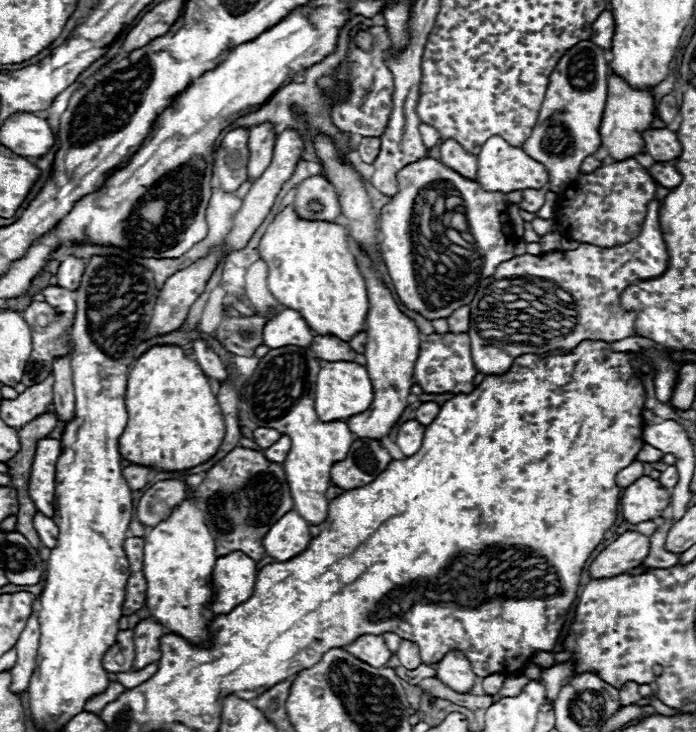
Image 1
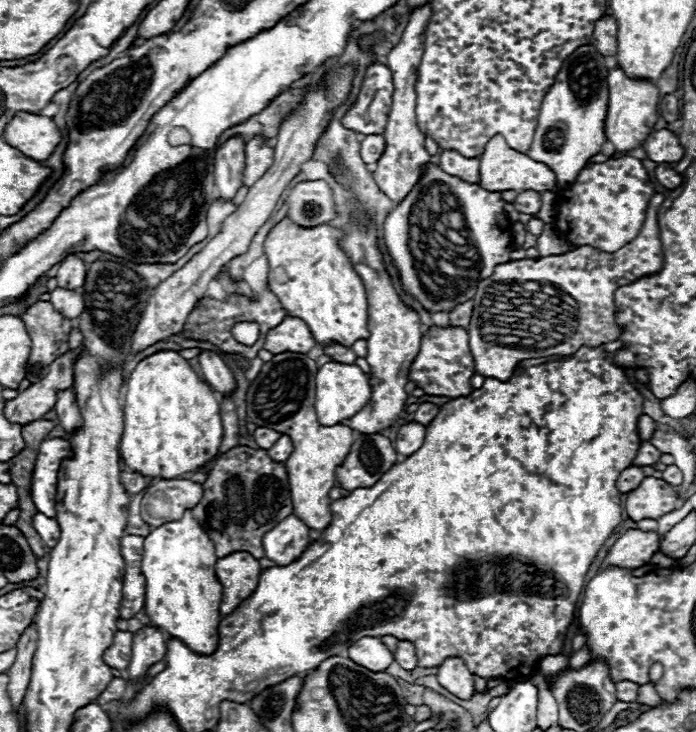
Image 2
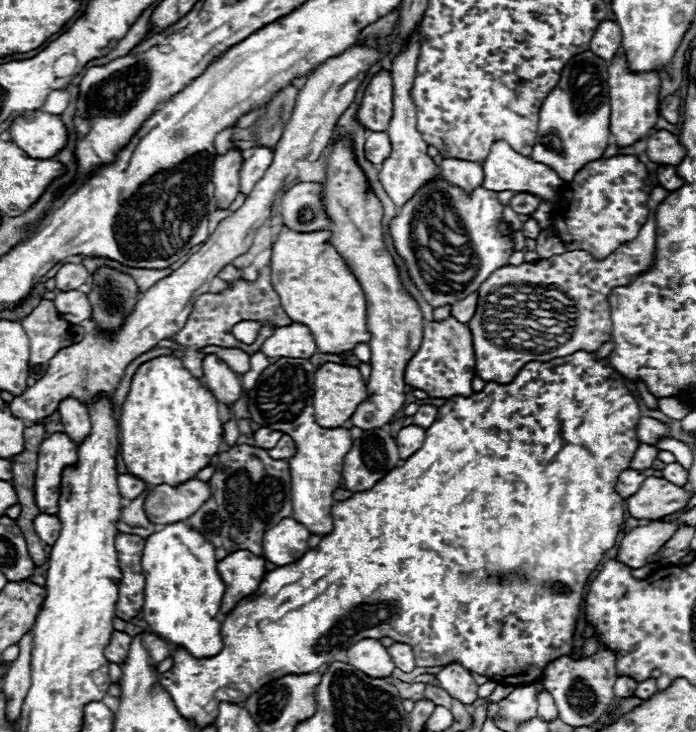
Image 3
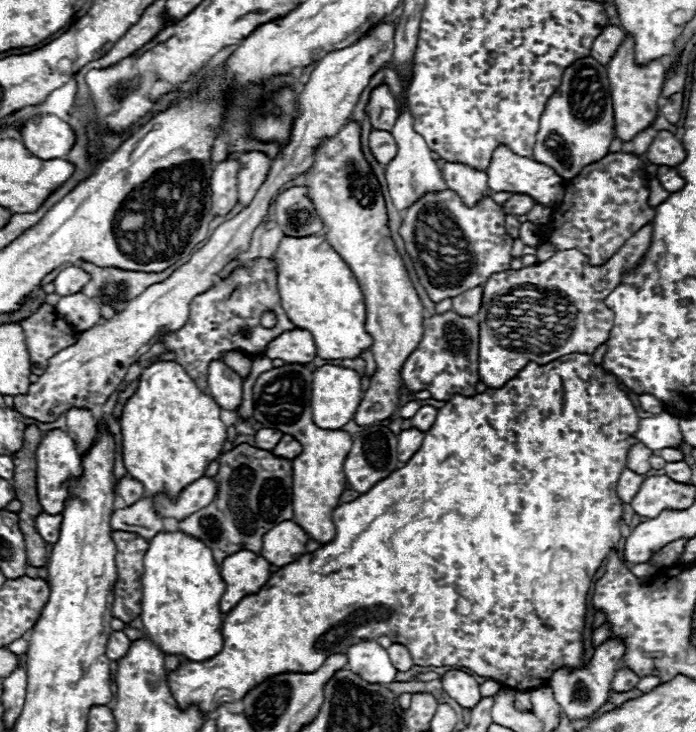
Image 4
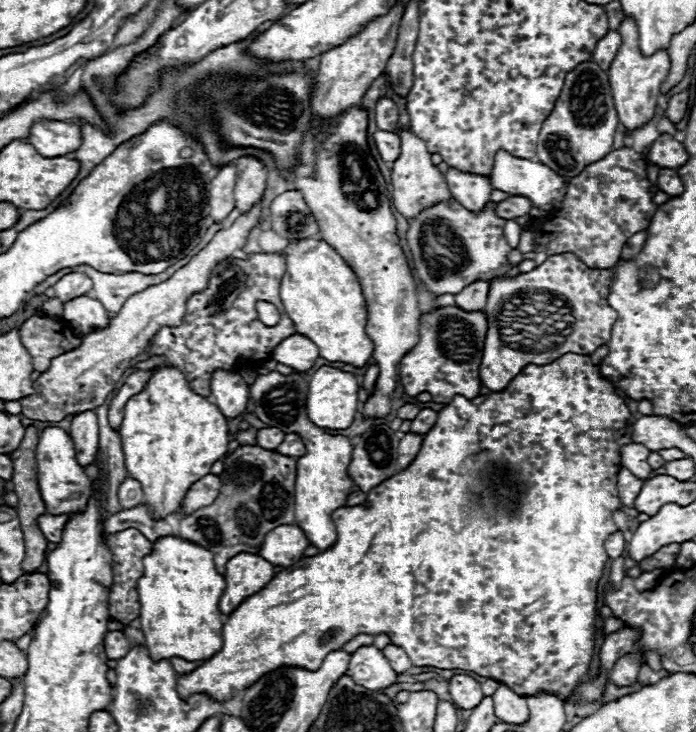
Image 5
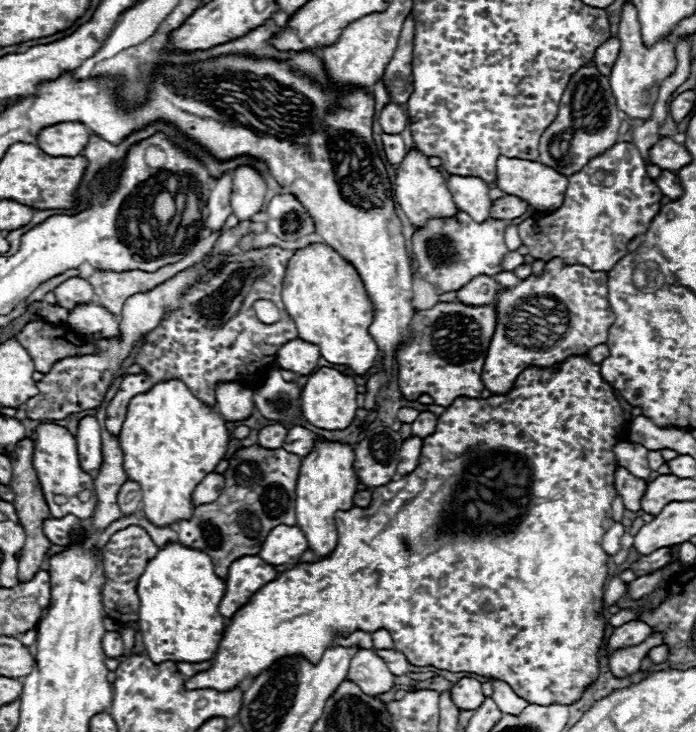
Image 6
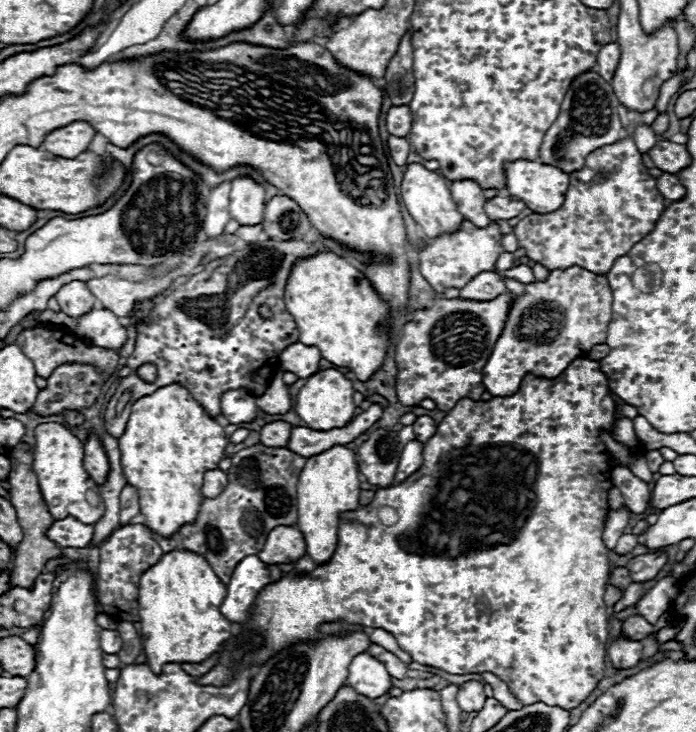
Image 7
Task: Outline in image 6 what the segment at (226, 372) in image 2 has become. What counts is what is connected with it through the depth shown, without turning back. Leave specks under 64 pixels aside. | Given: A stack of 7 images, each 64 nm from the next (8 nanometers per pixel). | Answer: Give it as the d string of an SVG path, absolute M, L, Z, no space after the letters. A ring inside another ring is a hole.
M218 382L216 384L216 410L226 420L244 420L252 414L252 388L244 382Z

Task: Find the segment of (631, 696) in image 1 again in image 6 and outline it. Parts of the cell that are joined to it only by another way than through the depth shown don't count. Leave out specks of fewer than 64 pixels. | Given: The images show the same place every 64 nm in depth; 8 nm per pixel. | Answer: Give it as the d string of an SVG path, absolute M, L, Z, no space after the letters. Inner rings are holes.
M656 633L648 637L644 642L632 646L632 648L622 648L618 650L612 658L610 658L610 672L616 678L626 678L638 672L642 658L646 656L646 652L655 646L663 643L663 634Z

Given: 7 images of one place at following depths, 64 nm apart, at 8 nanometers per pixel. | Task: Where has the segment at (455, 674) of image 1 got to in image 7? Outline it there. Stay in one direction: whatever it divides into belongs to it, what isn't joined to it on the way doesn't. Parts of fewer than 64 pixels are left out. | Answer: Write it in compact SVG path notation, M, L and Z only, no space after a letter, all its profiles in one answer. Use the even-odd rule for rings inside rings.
M468 680L468 682L464 682L462 690L458 690L456 700L464 712L478 712L484 706L486 694L484 694L484 688L480 682Z

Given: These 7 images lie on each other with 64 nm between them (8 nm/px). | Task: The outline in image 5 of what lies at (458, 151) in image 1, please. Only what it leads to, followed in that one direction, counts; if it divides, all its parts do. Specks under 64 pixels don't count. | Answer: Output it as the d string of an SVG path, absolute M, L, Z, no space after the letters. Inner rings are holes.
M448 168L444 174L448 188L452 196L470 212L482 210L486 202L490 202L490 180L480 174L470 174L470 172L460 172L456 168Z

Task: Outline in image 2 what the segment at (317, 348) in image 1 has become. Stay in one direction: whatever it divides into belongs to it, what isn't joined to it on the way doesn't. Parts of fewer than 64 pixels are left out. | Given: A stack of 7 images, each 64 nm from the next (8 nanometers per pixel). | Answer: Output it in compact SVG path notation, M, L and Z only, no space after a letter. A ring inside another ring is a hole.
M330 344L330 346L322 346L324 354L330 356L332 360L336 362L344 362L344 364L352 364L356 360L356 354L352 352L352 348L346 348L346 346L340 346L340 344Z

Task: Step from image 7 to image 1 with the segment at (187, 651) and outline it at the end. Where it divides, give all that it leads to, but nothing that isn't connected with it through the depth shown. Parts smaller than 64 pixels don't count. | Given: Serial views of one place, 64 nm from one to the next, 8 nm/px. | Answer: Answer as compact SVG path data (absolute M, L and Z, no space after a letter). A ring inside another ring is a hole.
M186 494L172 514L158 522L144 538L144 578L148 582L146 606L152 618L166 626L166 630L204 646L210 642L206 630L210 622L208 616L214 616L206 608L206 602L212 598L210 576L214 562L214 538L204 524L202 510L196 506L196 496L192 494Z

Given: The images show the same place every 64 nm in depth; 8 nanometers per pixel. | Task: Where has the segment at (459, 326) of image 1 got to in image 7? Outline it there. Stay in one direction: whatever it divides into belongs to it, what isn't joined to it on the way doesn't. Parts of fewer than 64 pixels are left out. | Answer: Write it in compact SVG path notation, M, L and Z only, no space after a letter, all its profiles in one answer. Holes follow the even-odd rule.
M480 272L474 276L464 288L460 288L460 298L468 298L474 302L486 302L504 292L504 282L496 272Z

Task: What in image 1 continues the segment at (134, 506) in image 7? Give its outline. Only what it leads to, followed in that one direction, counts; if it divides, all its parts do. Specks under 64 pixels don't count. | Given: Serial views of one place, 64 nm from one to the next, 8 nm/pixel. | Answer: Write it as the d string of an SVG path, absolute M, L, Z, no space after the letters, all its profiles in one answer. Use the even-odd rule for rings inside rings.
M130 464L130 466L124 468L124 478L126 478L126 482L132 490L140 490L148 484L152 472L154 470L148 470L148 466L132 466Z

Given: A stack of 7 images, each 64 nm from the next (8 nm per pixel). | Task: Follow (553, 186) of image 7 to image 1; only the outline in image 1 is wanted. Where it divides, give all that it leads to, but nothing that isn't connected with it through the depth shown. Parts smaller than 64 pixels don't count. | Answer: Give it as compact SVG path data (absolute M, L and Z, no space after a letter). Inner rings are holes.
M492 136L480 148L476 182L488 192L510 194L510 192L526 190L526 188L536 188L536 190L538 188L546 188L548 186L548 172L540 162L532 160L522 148L514 148L506 140L502 140L500 136Z

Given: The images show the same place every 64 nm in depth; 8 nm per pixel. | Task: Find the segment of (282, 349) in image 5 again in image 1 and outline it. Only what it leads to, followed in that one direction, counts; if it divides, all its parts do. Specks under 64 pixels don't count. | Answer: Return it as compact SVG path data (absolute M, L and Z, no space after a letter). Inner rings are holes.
M280 308L264 324L262 338L268 348L280 348L280 346L290 346L290 344L308 348L314 338L314 330L306 324L306 320L296 310Z

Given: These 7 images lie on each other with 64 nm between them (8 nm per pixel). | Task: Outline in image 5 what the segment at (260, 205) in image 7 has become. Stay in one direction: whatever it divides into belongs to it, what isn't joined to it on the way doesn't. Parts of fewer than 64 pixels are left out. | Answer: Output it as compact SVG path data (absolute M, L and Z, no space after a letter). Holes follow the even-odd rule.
M242 156L236 160L236 208L240 212L246 212L254 206L256 200L260 200L266 180L268 180L268 168L266 164L256 156Z

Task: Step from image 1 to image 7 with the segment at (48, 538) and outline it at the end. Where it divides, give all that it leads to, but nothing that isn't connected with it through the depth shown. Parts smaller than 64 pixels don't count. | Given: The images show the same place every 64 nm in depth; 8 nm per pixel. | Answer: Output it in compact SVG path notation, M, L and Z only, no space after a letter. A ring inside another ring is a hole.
M64 518L60 522L54 522L46 534L62 548L86 548L92 540L94 528L76 522L76 518Z

